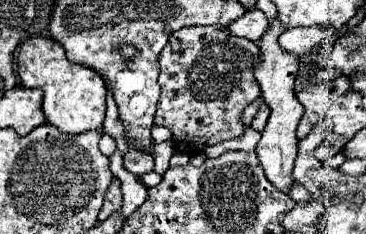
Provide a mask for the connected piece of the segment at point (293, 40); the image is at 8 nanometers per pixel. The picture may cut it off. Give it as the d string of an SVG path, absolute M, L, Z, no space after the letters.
M311 26L311 28L291 28L285 30L279 36L279 46L295 56L305 56L313 46L317 46L321 40L333 36L333 30L329 26Z

